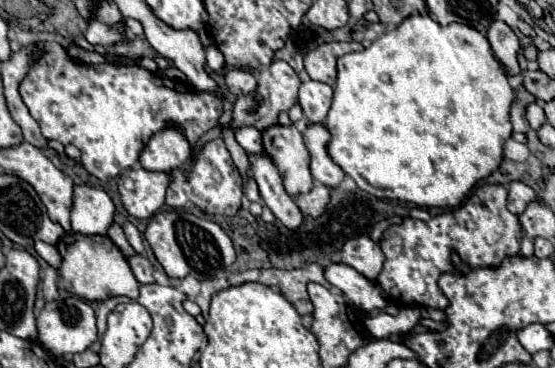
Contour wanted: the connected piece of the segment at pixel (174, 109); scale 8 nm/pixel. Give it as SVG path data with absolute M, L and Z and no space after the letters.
M41 43L41 47L45 49L45 55L31 67L27 77L23 79L19 87L21 97L29 107L33 119L39 123L43 137L47 141L55 139L63 145L75 145L81 151L81 165L99 181L115 179L123 171L123 167L133 167L153 133L163 131L169 125L177 125L183 127L183 135L187 137L191 147L195 147L199 137L213 129L223 115L223 103L213 95L197 89L175 91L163 83L163 77L157 77L155 73L139 65L87 65L71 59L59 43Z

